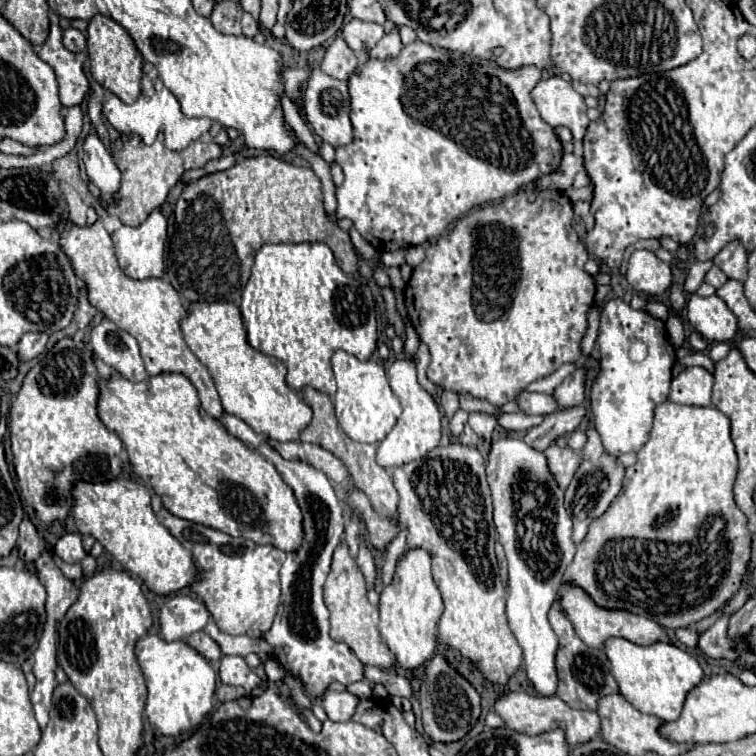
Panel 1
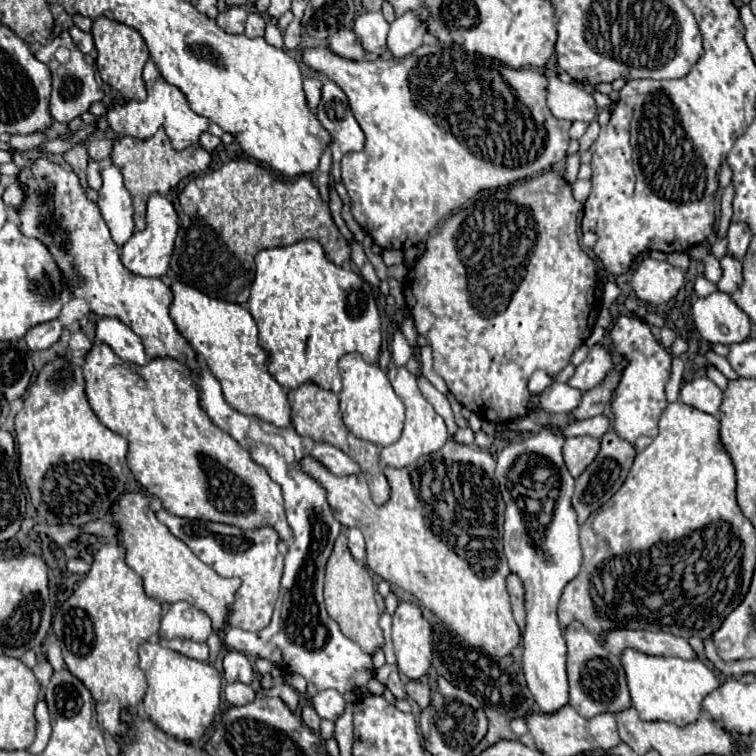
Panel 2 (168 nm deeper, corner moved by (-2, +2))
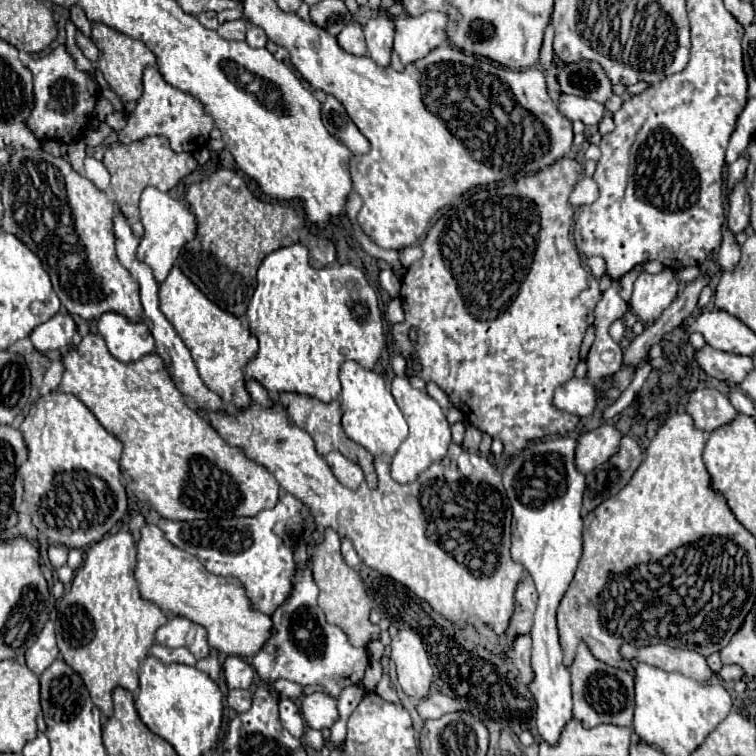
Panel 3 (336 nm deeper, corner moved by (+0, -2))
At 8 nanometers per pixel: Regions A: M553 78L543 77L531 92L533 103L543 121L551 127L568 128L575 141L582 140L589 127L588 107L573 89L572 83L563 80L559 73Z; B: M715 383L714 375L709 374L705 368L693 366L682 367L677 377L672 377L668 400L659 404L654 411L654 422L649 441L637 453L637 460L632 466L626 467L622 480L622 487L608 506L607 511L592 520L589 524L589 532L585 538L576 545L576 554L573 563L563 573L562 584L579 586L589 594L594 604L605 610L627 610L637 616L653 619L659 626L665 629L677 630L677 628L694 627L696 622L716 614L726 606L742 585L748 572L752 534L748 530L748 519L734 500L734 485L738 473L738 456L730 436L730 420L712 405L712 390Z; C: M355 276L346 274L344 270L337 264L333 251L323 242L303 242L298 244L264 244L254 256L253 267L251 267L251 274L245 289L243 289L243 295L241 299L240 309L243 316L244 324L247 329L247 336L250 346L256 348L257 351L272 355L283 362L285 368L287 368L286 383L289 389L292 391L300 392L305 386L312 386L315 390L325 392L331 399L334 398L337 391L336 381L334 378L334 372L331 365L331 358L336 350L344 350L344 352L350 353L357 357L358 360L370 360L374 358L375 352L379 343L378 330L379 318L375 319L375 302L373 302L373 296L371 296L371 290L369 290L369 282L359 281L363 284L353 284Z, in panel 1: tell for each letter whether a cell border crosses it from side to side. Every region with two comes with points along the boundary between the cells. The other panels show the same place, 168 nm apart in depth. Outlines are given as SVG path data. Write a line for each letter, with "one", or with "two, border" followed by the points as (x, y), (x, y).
A: one
B: two, border (668, 400), (690, 405), (712, 405)
C: one

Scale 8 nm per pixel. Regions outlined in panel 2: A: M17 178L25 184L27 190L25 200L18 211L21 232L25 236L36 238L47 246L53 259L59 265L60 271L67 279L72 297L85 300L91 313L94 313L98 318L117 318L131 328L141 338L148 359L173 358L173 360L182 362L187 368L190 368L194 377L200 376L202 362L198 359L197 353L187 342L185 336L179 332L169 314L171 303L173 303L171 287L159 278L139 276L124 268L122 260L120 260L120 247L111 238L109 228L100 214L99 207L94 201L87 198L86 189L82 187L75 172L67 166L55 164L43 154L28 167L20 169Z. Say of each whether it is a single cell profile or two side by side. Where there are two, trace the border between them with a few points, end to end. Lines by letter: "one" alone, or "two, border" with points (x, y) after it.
A: one

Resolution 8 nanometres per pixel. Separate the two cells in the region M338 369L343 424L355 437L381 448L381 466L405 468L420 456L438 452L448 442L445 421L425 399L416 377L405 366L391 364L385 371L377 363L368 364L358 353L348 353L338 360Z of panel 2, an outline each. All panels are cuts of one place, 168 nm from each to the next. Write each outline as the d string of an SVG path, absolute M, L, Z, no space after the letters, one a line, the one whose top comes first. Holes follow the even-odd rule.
M358 353L344 354L338 360L341 387L338 392L340 413L347 430L361 440L377 447L390 446L399 440L406 418L406 408L395 394L387 371L376 364L368 364Z
M391 364L387 373L395 394L401 398L405 405L406 418L399 440L380 449L380 463L383 467L405 468L418 460L420 456L438 452L448 442L448 429L443 418L435 412L433 406L420 392L416 377L405 366Z

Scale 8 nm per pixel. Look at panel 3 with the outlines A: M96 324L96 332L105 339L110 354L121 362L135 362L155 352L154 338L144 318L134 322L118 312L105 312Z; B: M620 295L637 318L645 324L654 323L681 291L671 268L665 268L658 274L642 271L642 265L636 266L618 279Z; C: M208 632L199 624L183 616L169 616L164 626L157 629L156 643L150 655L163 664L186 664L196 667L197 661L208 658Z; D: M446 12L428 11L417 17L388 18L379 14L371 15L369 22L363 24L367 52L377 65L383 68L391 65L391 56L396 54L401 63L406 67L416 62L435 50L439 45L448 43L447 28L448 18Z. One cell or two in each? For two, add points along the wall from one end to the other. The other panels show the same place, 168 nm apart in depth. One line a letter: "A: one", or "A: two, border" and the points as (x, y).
A: one
B: two, border (642, 271), (634, 279), (629, 305)
C: two, border (156, 643), (163, 643), (170, 647), (185, 647), (198, 660)
D: two, border (391, 18), (395, 29), (392, 45), (393, 53)

